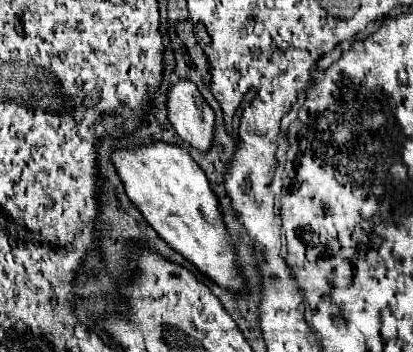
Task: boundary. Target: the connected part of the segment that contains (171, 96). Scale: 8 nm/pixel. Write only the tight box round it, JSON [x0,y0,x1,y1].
[168,81,214,153]

